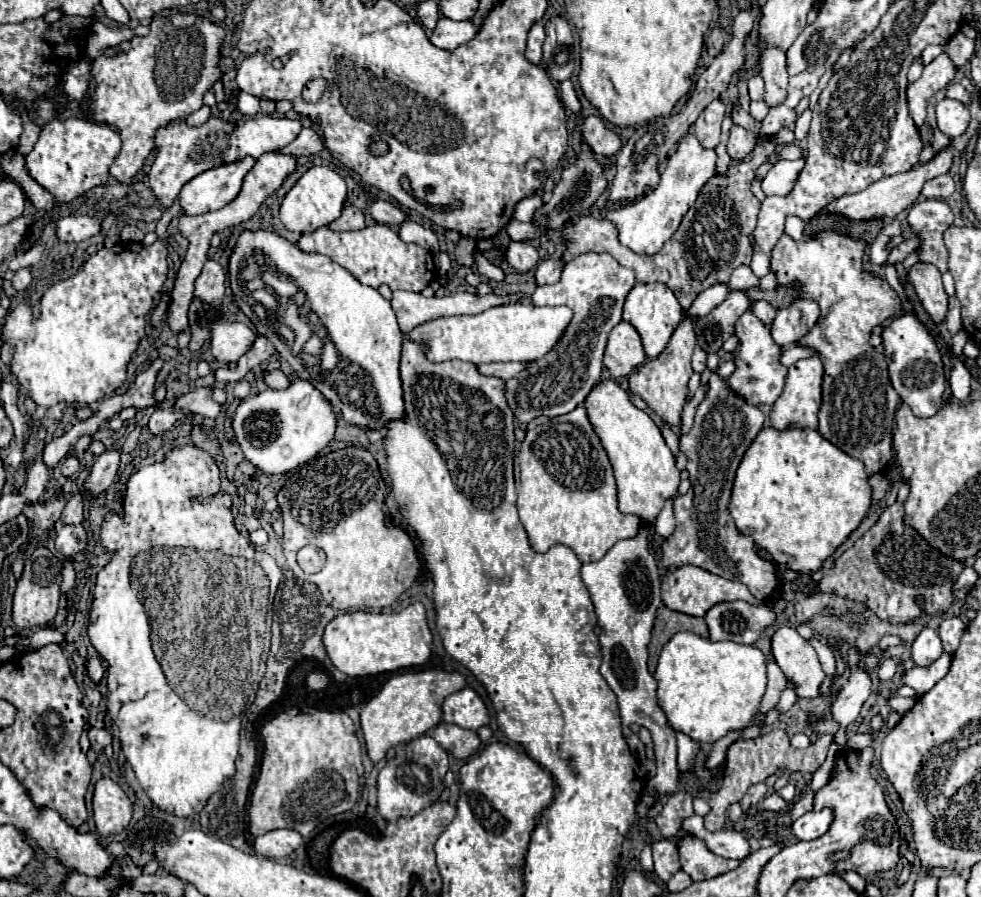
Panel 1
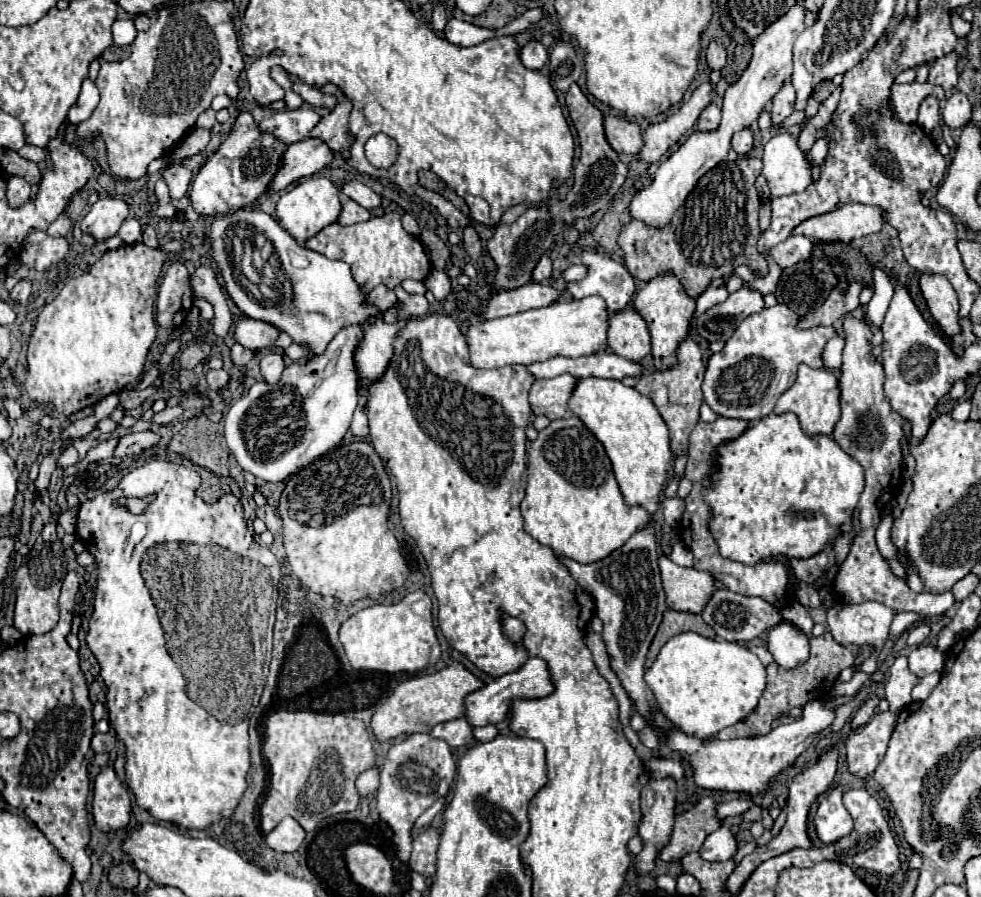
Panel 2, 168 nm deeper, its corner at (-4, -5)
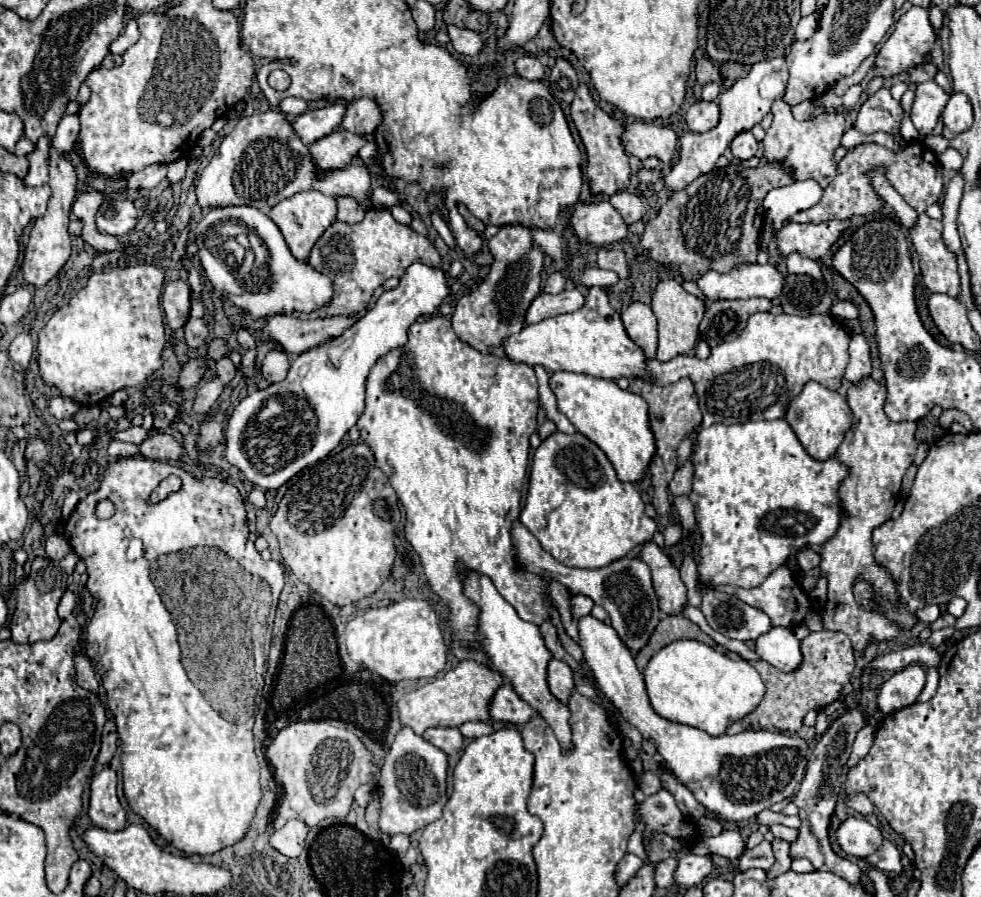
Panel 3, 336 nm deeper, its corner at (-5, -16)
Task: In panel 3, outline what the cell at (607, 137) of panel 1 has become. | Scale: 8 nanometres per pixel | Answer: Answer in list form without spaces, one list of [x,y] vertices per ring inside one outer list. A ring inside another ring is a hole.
[[[631,122],[625,126],[623,146],[629,154],[637,158],[655,156],[661,162],[671,162],[677,150],[677,134],[665,126],[653,126],[647,122]]]

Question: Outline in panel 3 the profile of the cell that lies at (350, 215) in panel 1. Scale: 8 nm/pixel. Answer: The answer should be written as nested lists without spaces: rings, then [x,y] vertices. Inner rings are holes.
[[[339,196],[337,198],[337,220],[347,222],[347,224],[355,224],[361,222],[365,214],[365,208],[351,196]]]

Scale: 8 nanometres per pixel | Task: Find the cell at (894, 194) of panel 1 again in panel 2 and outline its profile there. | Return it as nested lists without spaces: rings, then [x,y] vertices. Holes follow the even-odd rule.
[[[846,203],[830,213],[816,215],[800,223],[792,235],[804,233],[812,241],[852,241],[870,233],[878,233],[884,223],[884,209],[862,203]]]

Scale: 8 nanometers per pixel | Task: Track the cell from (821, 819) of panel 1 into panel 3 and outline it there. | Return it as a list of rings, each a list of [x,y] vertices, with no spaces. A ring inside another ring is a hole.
[[[847,818],[837,830],[839,846],[855,858],[867,858],[883,844],[883,834],[865,818]]]

